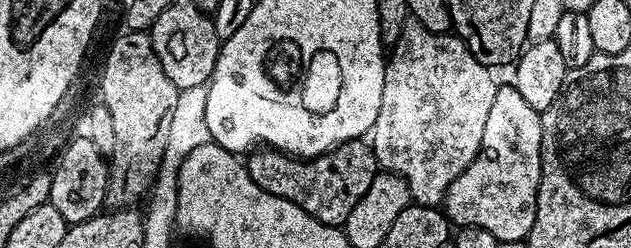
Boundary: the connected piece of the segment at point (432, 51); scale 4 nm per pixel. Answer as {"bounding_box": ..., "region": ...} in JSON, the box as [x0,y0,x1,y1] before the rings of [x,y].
{"bounding_box":[370,18,498,207],"region":[[[409,18],[384,65],[382,106],[370,132],[370,146],[376,154],[377,164],[385,172],[400,175],[408,183],[412,203],[421,207],[434,207],[444,202],[450,185],[472,164],[482,145],[486,117],[498,86],[492,80],[493,72],[482,66],[470,53],[467,45],[455,34],[430,33],[417,19]]]}

